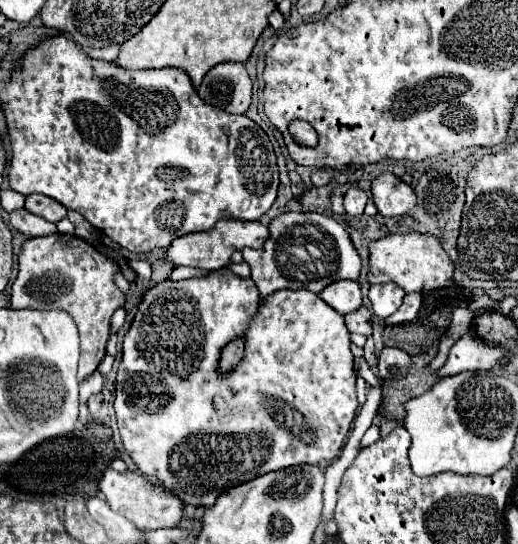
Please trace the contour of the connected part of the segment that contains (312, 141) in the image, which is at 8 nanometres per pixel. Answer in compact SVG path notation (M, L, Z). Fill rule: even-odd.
M294 120L289 124L289 132L294 141L302 146L315 147L318 144L317 133L314 128L302 120Z

